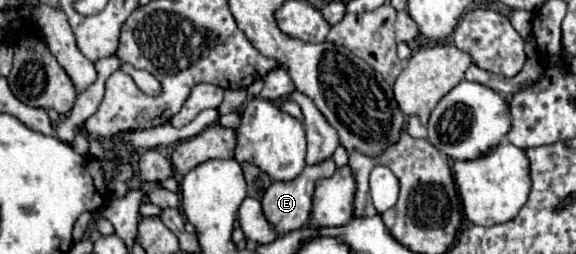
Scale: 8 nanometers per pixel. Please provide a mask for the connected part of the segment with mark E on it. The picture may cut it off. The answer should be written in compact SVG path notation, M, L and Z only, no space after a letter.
M326 158L324 162L306 166L292 182L272 182L272 186L264 192L262 208L264 208L264 214L266 214L268 222L274 224L274 230L276 230L280 236L286 234L286 232L298 230L298 228L302 228L302 226L308 222L308 218L310 218L310 208L312 208L314 184L316 184L318 178L332 176L334 170L336 170L334 160L332 160L332 158Z

